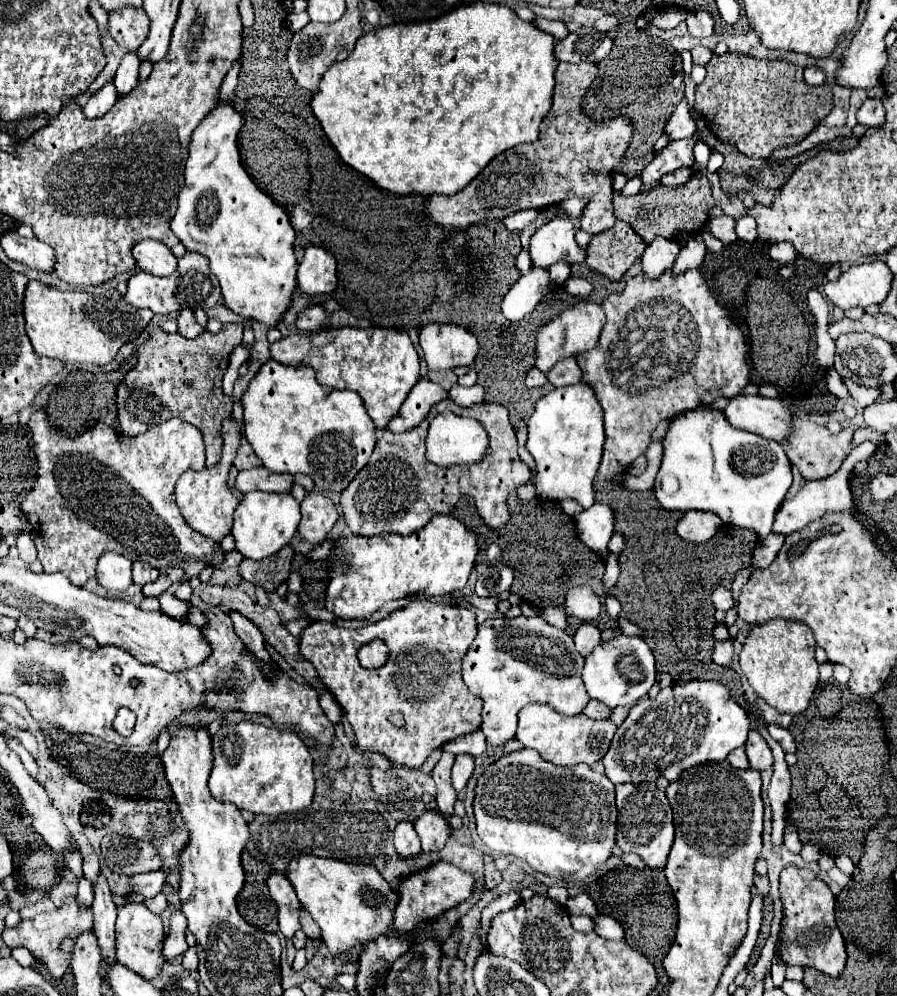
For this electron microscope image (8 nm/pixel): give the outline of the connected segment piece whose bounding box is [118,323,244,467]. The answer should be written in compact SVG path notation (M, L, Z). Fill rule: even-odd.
M226 323L220 333L204 331L196 339L184 339L180 333L164 333L154 327L148 341L138 347L138 365L118 385L122 433L134 437L170 417L178 417L200 429L206 445L206 467L216 465L222 457L220 421L232 415L232 397L222 393L222 375L232 351L242 343L242 329L242 323Z

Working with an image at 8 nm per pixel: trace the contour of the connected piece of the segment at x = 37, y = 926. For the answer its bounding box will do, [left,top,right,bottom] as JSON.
[2,895,93,979]

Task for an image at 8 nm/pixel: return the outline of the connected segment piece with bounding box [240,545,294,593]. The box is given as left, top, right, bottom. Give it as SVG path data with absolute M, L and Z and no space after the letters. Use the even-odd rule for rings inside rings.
M284 545L276 557L268 557L268 561L248 561L240 563L240 577L252 585L264 587L268 593L274 593L280 583L288 579L290 563L292 563L292 547Z

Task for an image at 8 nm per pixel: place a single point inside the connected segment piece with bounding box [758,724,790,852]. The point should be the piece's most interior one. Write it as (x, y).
(779, 791)

